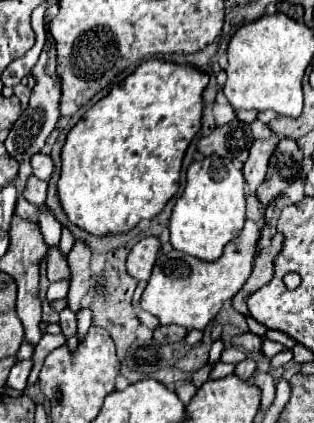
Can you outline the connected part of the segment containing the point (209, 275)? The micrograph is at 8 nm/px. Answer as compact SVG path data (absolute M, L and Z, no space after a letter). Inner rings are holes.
M247 219L239 237L235 237L215 263L201 261L197 257L185 255L181 251L161 253L153 267L151 279L141 295L141 309L155 315L161 325L181 325L187 329L205 329L211 319L221 311L225 301L245 285L253 269L255 243L259 237L259 227L255 221Z

